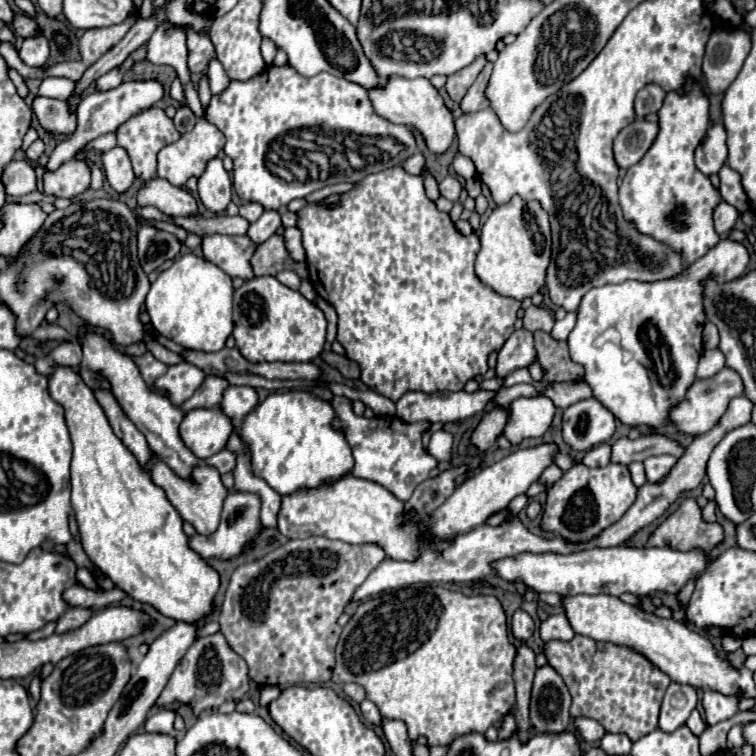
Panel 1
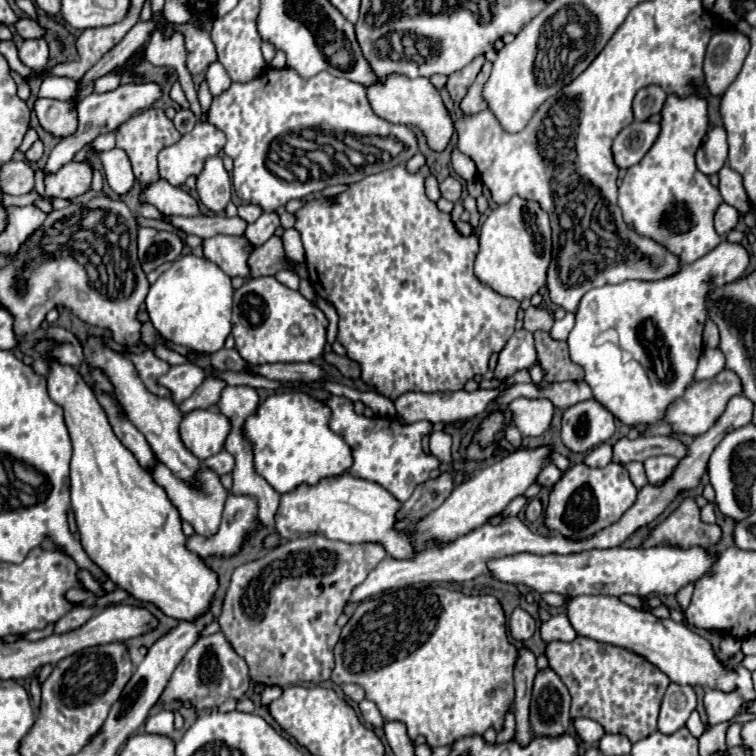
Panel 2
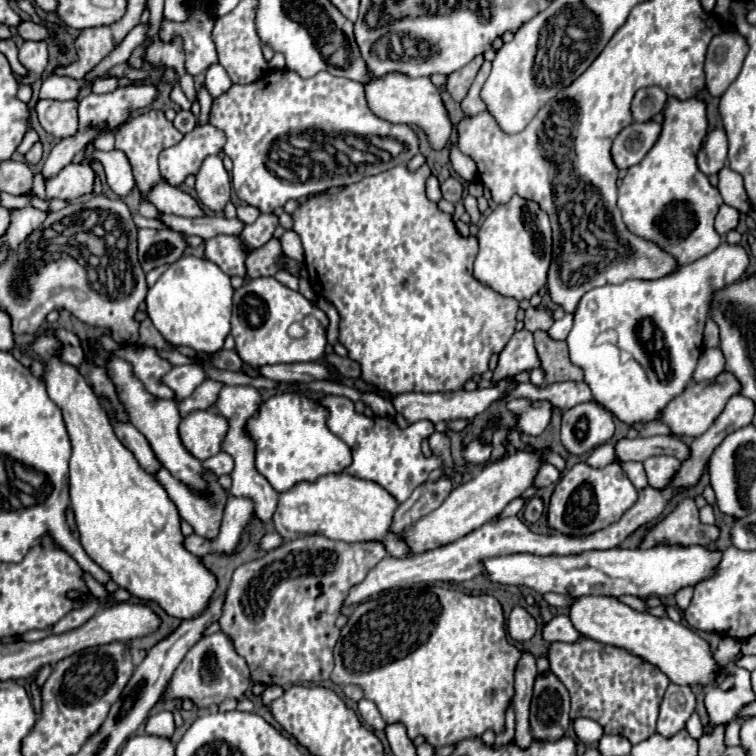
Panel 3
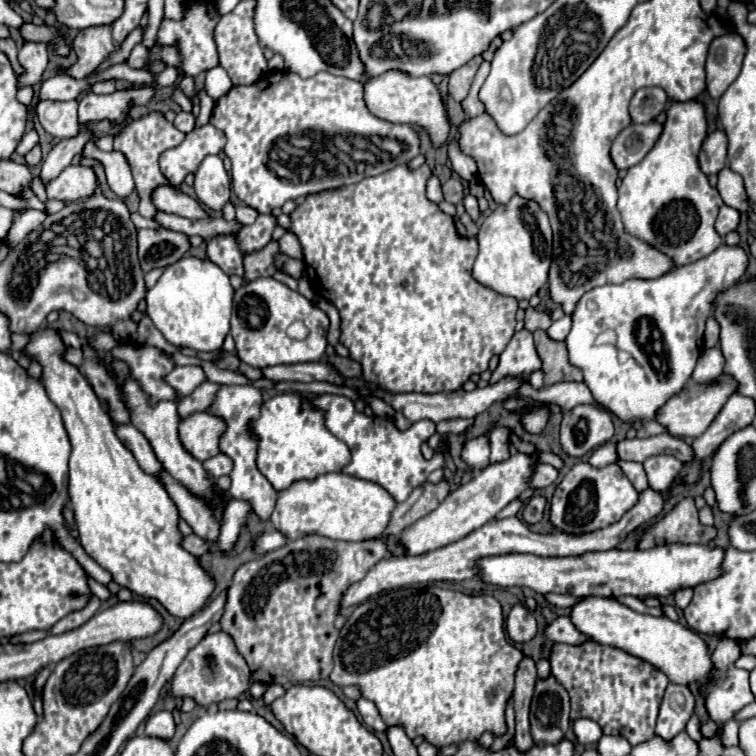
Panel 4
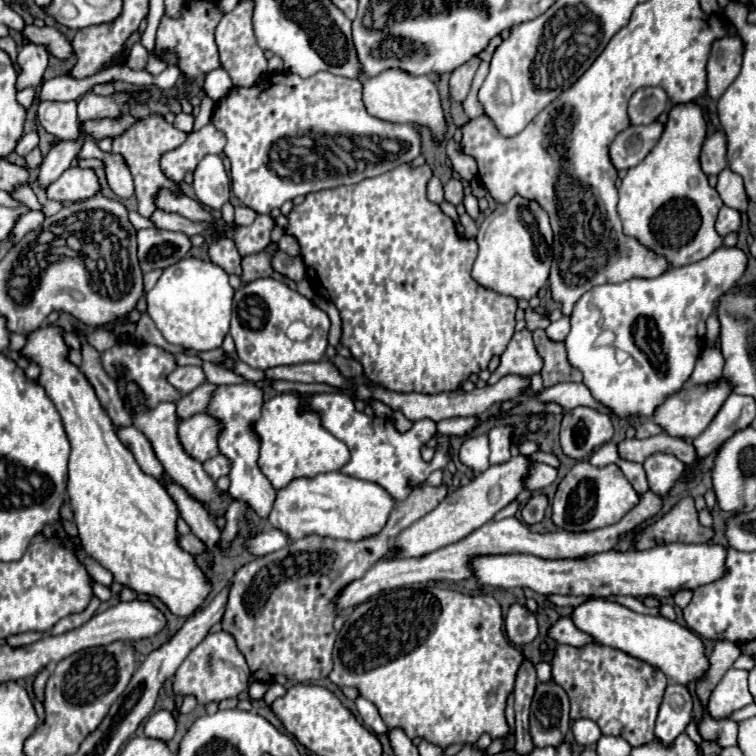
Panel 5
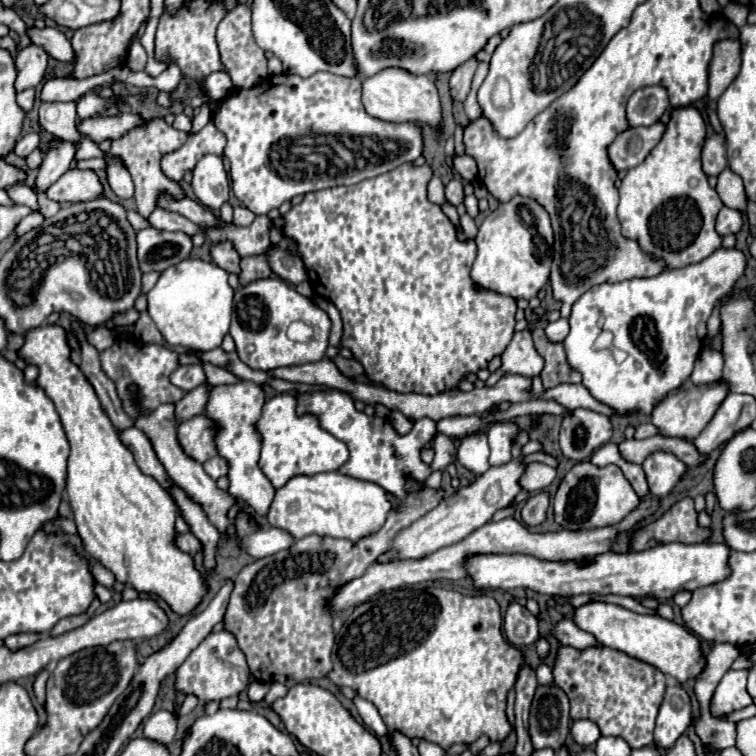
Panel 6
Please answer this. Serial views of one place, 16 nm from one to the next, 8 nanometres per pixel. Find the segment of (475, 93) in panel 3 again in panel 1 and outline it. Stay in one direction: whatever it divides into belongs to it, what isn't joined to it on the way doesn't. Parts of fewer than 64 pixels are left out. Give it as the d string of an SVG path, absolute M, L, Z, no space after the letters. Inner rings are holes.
M486 62L482 72L478 74L476 82L468 88L468 94L460 102L460 108L464 114L472 114L472 112L480 112L480 110L488 108L488 100L484 100L484 84L488 84L490 74L492 74L492 62Z

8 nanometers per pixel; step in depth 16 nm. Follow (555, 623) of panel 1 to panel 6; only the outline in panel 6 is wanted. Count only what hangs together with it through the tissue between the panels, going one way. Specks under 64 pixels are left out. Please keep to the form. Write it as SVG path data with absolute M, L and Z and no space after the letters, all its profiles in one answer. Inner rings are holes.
M562 620L554 626L554 638L564 644L564 646L572 646L576 650L584 650L584 648L596 648L600 646L600 642L590 634L580 630L572 620Z

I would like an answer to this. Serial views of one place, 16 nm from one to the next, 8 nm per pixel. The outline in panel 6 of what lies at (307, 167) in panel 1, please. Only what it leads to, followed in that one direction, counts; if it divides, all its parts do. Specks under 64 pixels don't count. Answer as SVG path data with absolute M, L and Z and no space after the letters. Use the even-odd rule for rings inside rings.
M316 72L310 78L300 78L296 74L278 74L272 78L262 80L262 84L254 86L254 88L238 88L234 90L228 98L224 98L220 102L220 108L216 110L216 114L212 116L214 126L224 132L224 136L228 138L226 144L226 158L230 160L230 180L232 180L232 192L234 196L256 216L260 214L268 214L272 208L278 208L282 202L292 200L294 196L302 196L306 192L316 192L316 190L324 190L324 188L334 188L334 186L342 186L342 184L358 184L360 180L390 172L392 168L398 168L400 164L406 162L414 162L418 156L422 156L422 128L412 124L412 122L402 122L402 124L394 124L394 122L384 122L378 118L372 118L370 114L366 114L364 106L362 106L362 82L360 78L346 78L346 76L336 76L330 72Z

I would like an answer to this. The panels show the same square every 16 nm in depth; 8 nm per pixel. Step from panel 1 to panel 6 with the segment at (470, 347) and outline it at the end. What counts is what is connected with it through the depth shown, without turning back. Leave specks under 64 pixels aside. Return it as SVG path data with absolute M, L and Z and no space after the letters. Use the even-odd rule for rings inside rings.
M402 164L400 168L394 168L392 172L386 172L384 176L374 176L374 178L362 180L352 186L336 186L336 188L328 188L328 190L320 190L320 192L308 192L302 196L300 204L292 206L282 216L284 218L282 234L296 244L296 256L302 258L312 288L316 288L318 294L322 294L326 300L330 300L340 310L340 316L344 322L342 346L352 350L356 360L360 360L360 364L364 366L366 376L374 384L382 384L384 388L394 390L394 392L440 394L444 390L452 390L468 374L476 374L480 368L486 368L494 356L500 356L504 352L504 348L512 340L514 324L516 324L514 322L514 312L516 312L514 298L502 296L502 294L496 294L490 290L482 290L482 292L474 290L476 284L470 278L470 268L476 258L476 244L474 244L474 240L460 242L452 222L442 212L442 208L438 204L432 204L426 198L426 184L430 182L430 178L432 178L432 170L428 164L424 164L424 166Z

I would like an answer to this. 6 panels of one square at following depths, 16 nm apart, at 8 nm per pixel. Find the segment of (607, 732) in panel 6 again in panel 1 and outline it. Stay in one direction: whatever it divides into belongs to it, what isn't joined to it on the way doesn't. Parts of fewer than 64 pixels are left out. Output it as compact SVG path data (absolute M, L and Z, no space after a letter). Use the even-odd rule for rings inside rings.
M576 634L576 640L570 642L548 642L544 654L572 694L572 718L592 718L600 722L606 732L626 734L632 742L656 730L660 704L670 678L664 676L664 672L660 672L660 668L652 662L644 660L644 656L630 648L594 642L580 634Z

